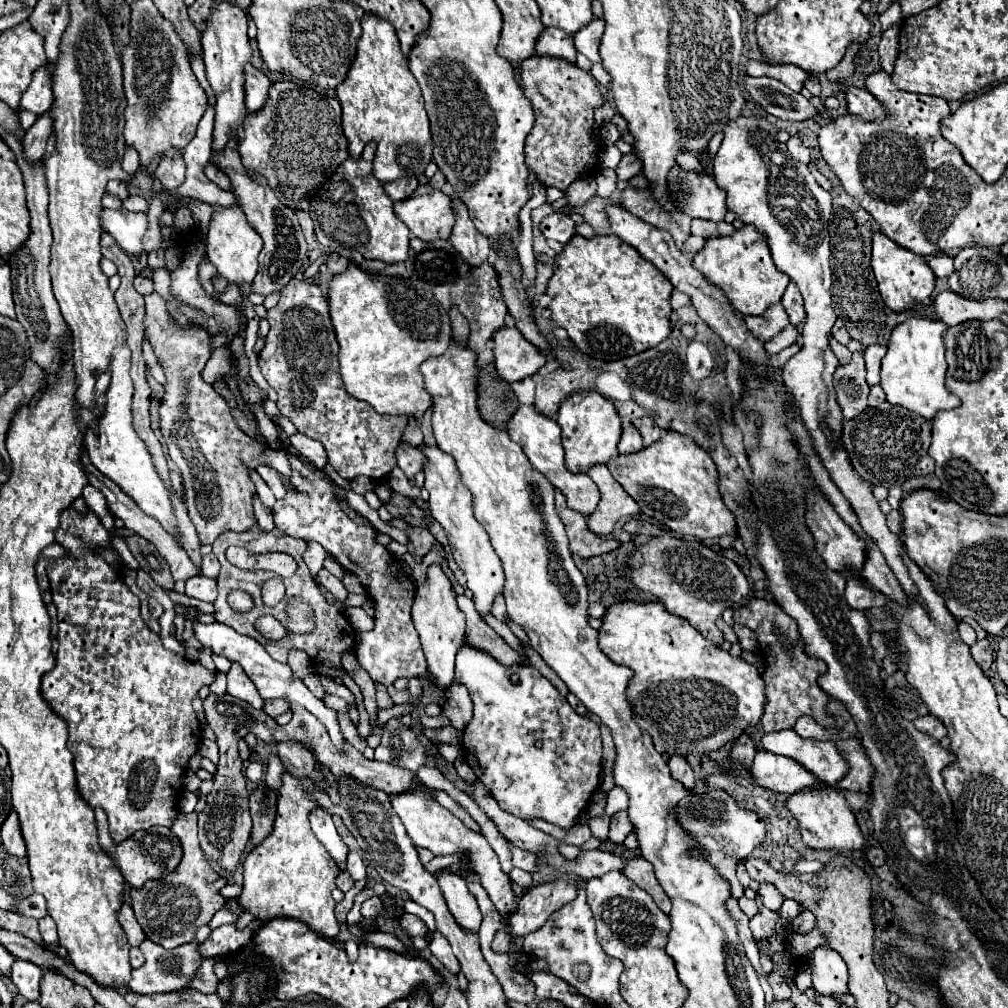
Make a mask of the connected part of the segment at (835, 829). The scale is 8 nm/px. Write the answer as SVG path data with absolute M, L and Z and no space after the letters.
M829 786L813 788L813 790L803 790L787 800L789 812L799 820L799 832L803 842L809 848L819 848L819 850L837 850L837 852L851 852L851 850L863 850L865 838L861 834L861 828L857 824L855 814L851 812L847 800Z

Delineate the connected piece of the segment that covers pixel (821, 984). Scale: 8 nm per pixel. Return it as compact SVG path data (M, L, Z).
M815 948L811 952L811 972L813 972L813 986L823 996L835 996L835 994L849 994L849 972L847 964L835 950L827 948Z

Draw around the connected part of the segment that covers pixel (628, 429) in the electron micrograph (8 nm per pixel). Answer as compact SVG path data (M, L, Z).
M625 426L623 428L623 436L619 440L619 452L621 454L633 454L633 452L639 452L643 448L643 440L641 440L641 434L635 426Z

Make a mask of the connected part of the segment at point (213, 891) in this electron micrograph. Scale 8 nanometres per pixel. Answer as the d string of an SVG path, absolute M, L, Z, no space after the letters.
M179 812L177 820L171 826L173 834L179 836L183 844L183 860L177 870L159 880L149 880L145 888L131 890L135 918L141 924L145 936L163 948L177 948L185 942L195 940L195 932L209 924L213 914L223 906L223 898L219 890L227 884L227 880L215 872L209 860L203 856L197 840L197 814Z

